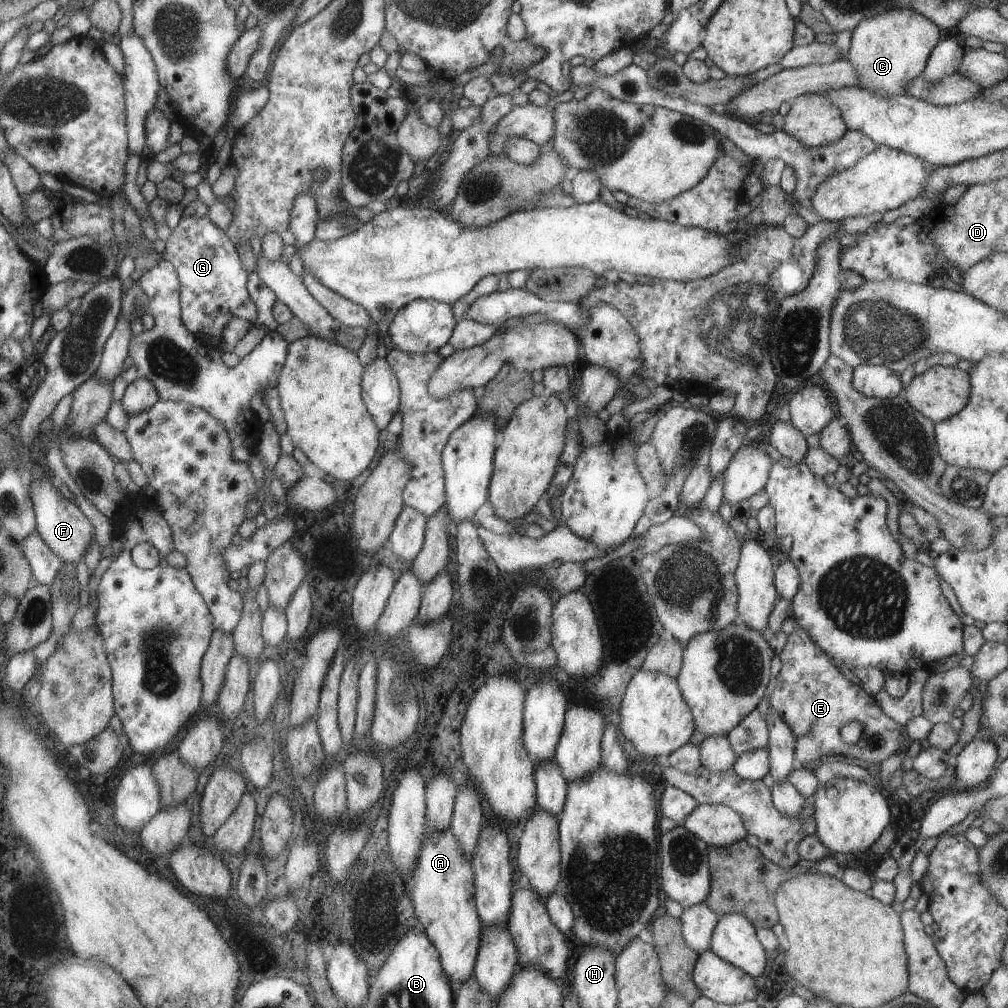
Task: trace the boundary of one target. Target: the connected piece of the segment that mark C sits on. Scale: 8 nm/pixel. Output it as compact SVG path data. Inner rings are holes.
M892 8L864 18L851 30L846 59L855 67L857 87L876 93L903 95L908 80L924 69L932 48L939 41L941 29L921 13L906 8Z

